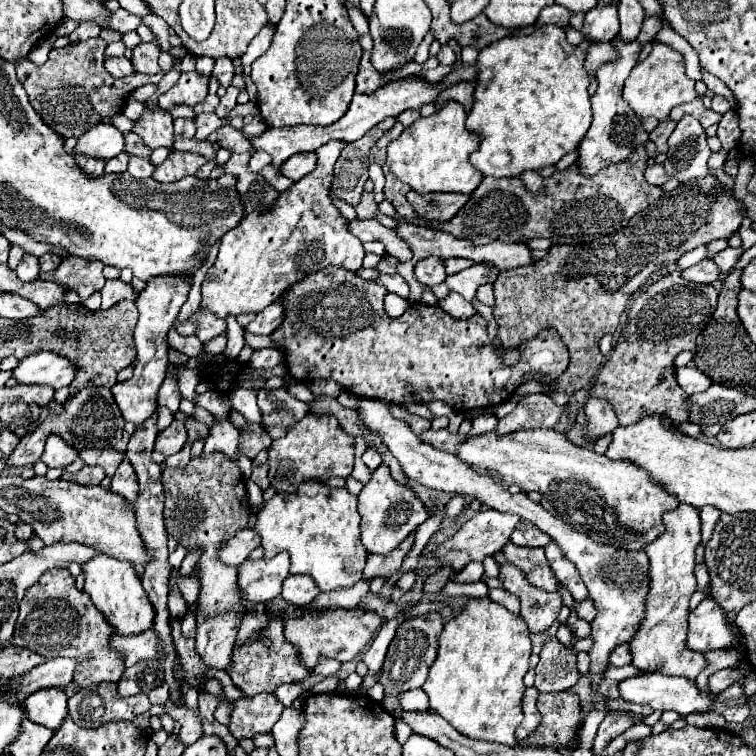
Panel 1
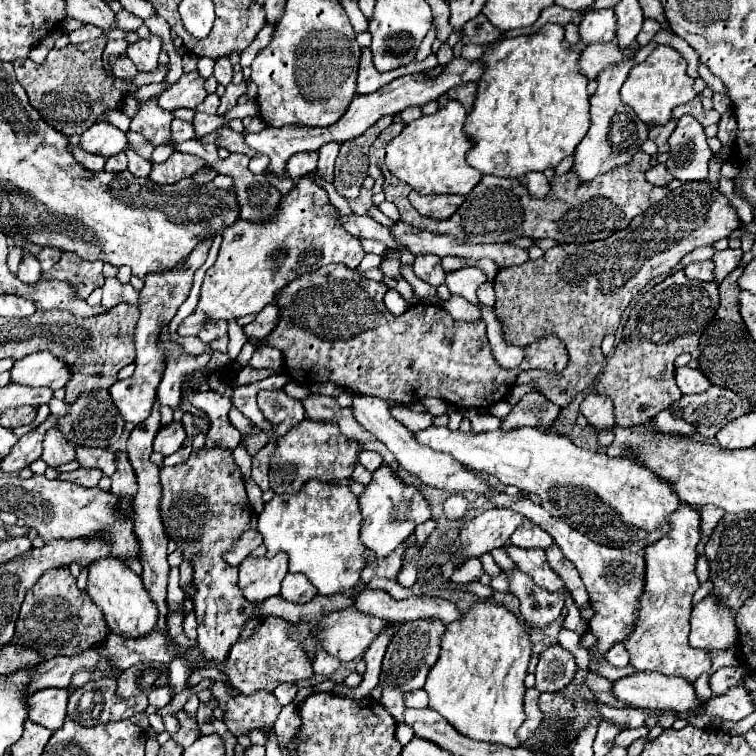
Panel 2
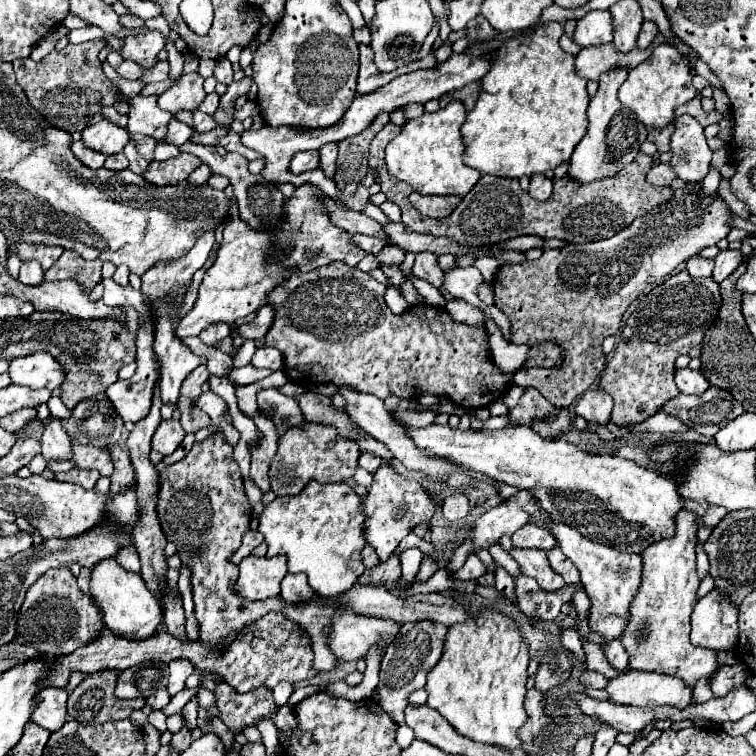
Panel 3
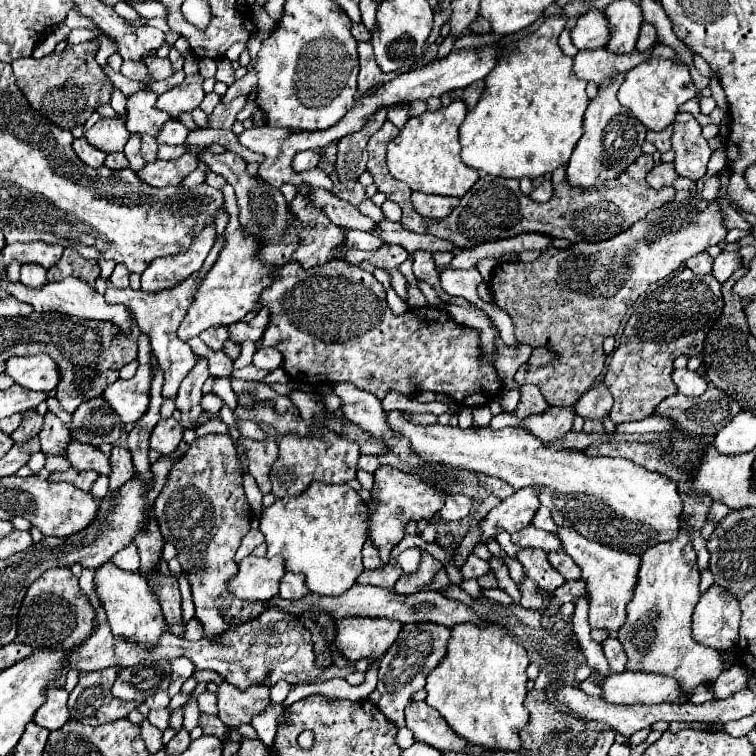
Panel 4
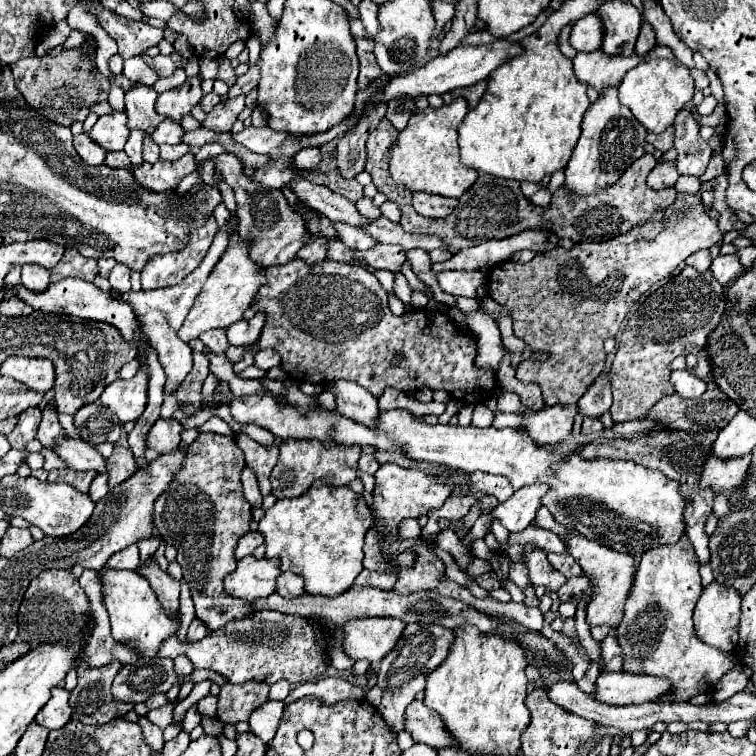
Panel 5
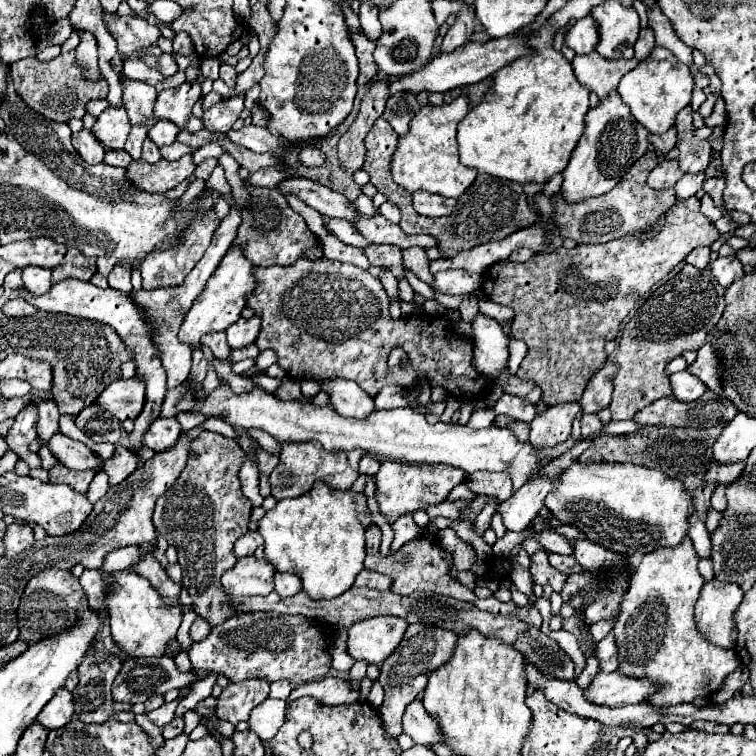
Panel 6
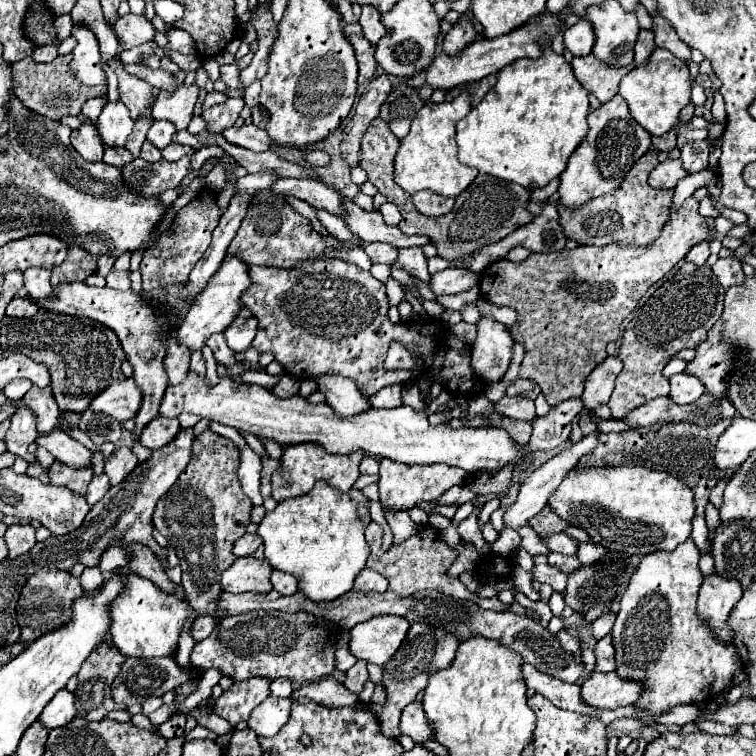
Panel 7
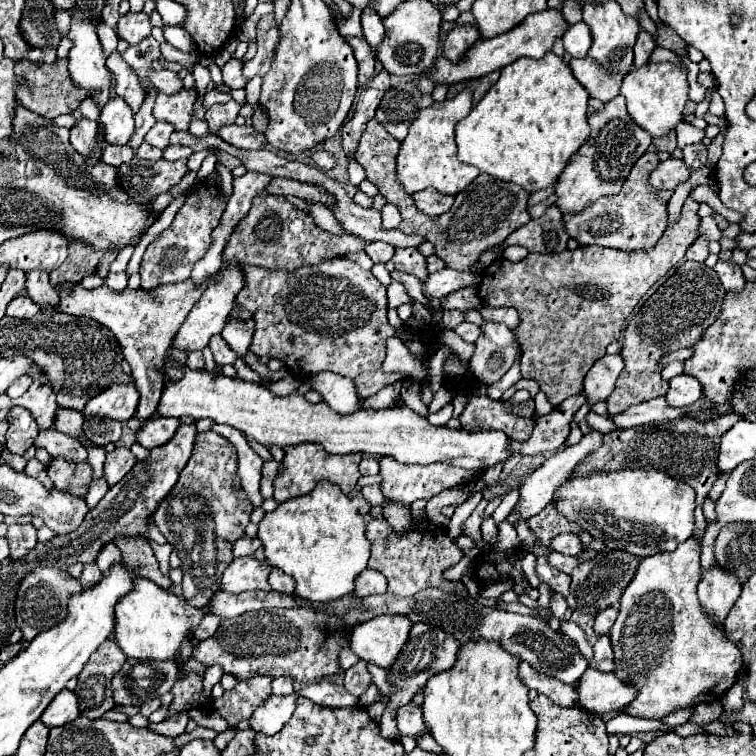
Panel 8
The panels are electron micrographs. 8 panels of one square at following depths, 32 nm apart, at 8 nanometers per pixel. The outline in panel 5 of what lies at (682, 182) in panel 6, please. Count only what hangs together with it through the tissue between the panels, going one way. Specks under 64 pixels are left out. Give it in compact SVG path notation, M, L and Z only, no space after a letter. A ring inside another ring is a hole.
M680 176L676 182L676 192L680 194L696 194L700 190L700 178L698 176Z

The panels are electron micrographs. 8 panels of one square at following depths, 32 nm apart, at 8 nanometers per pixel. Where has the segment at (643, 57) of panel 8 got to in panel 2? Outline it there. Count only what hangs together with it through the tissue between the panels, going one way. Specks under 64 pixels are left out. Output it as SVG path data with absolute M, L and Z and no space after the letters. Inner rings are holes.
M644 20L644 26L642 26L642 30L640 30L638 38L636 38L638 46L644 48L644 46L654 38L654 34L656 34L658 30L660 30L660 24L656 24L656 20Z

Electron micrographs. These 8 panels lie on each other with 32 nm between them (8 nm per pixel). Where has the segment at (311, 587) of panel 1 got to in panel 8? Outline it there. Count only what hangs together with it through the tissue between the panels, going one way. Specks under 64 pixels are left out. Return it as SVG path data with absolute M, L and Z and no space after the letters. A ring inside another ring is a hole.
M272 568L268 582L272 586L272 590L282 592L282 594L292 594L294 592L294 580L290 576L286 576L284 572L280 572L278 568Z

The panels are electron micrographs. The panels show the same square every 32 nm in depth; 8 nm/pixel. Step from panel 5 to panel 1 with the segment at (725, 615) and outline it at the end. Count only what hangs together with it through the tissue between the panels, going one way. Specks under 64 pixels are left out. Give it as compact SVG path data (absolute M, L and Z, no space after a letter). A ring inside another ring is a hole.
M708 596L704 602L690 612L690 630L688 630L688 648L698 652L710 652L720 648L730 648L736 632L724 616L724 610Z

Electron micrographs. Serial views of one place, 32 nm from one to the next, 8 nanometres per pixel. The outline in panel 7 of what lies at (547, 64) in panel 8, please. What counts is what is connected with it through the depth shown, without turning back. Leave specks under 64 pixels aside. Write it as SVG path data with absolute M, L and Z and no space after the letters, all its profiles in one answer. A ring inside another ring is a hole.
M546 48L538 60L520 58L498 72L498 82L490 88L488 96L470 110L456 126L458 158L466 166L476 166L484 174L516 182L524 188L544 188L562 174L572 152L588 134L588 90L576 80L564 56Z

